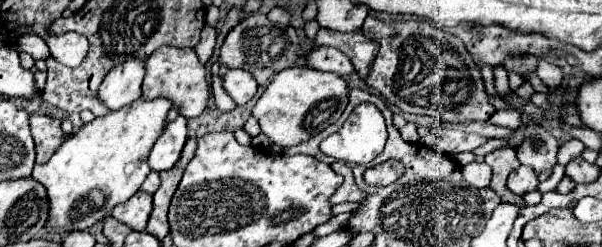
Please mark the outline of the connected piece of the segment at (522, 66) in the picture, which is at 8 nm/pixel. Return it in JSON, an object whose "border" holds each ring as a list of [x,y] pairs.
{"border":[[[524,55],[522,57],[508,57],[504,63],[504,67],[508,72],[516,72],[522,76],[526,76],[528,72],[535,71],[538,67],[539,59],[533,55]]]}

